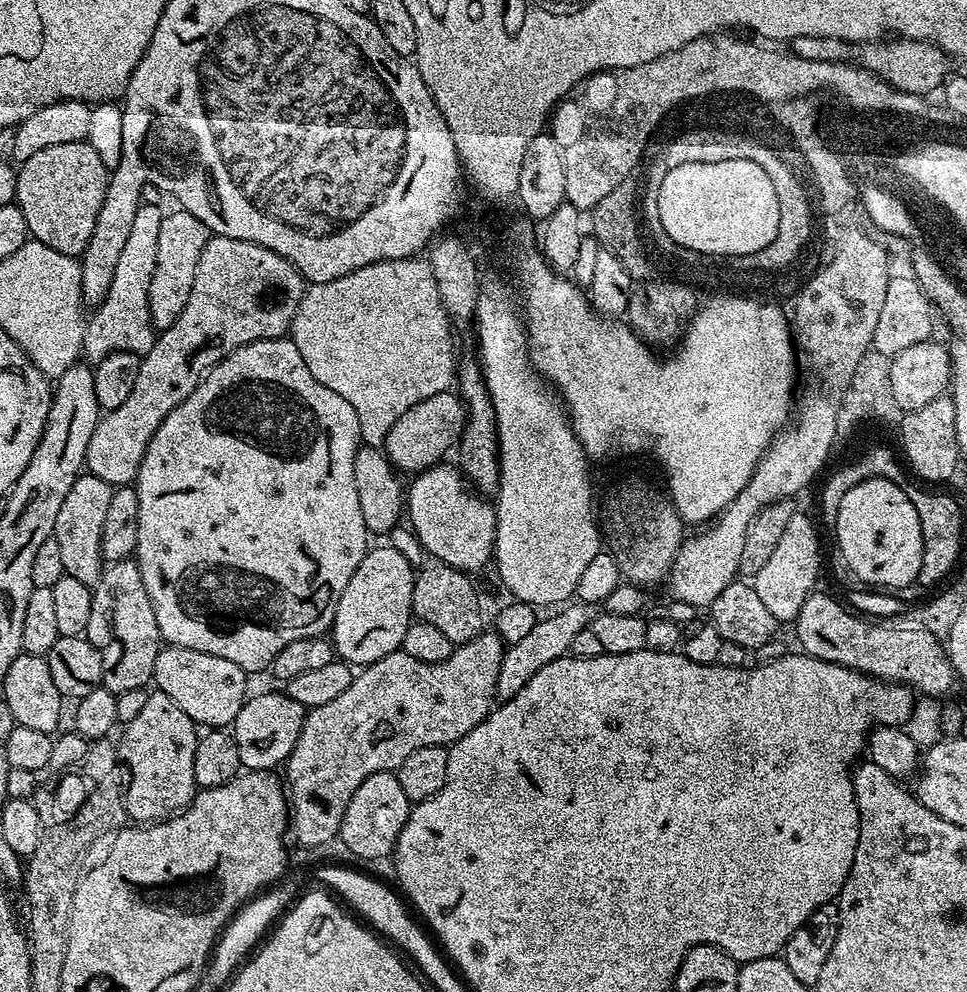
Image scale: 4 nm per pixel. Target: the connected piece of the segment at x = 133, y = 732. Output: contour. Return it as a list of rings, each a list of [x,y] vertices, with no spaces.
[[[158,690],[149,691],[142,711],[134,722],[123,725],[124,737],[118,741],[118,756],[126,769],[126,791],[123,800],[127,815],[136,822],[163,822],[188,807],[198,789],[194,778],[194,750],[198,739],[198,725],[181,710],[169,696]]]

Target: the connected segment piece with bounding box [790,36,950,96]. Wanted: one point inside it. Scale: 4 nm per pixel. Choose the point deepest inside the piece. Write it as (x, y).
(915, 66)

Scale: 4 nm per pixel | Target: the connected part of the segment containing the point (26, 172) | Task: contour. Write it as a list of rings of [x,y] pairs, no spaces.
[[[86,140],[49,146],[47,150],[38,150],[38,154],[23,160],[16,173],[14,203],[22,210],[22,214],[26,214],[29,237],[50,246],[50,250],[58,250],[58,254],[77,258],[83,256],[94,234],[94,226],[98,222],[102,202],[108,193],[109,179],[110,169],[98,158],[97,151]]]

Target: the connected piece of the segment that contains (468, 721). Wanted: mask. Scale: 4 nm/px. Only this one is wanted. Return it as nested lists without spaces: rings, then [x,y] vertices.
[[[495,630],[481,631],[480,635],[475,636],[472,640],[468,640],[464,644],[455,645],[448,657],[442,662],[434,662],[433,664],[430,662],[418,662],[418,658],[410,658],[410,654],[406,654],[403,650],[397,650],[386,654],[386,658],[378,658],[378,662],[361,667],[353,675],[350,686],[346,686],[344,693],[338,694],[338,698],[326,702],[326,706],[318,706],[311,709],[305,715],[302,734],[298,734],[298,742],[294,742],[294,750],[289,754],[286,761],[286,769],[288,768],[286,795],[291,812],[290,828],[293,833],[296,831],[297,842],[305,844],[308,848],[320,848],[323,844],[330,843],[331,840],[335,841],[340,834],[342,814],[346,814],[346,806],[350,804],[350,798],[354,798],[354,790],[358,790],[358,786],[362,786],[362,782],[366,782],[366,778],[370,778],[370,774],[395,772],[396,769],[402,766],[402,762],[406,762],[406,758],[410,758],[410,754],[414,754],[416,748],[438,746],[439,744],[451,746],[457,740],[461,740],[466,734],[470,734],[470,730],[474,730],[474,726],[478,726],[478,722],[485,720],[494,707],[498,670],[502,666],[505,651],[506,645]]]

